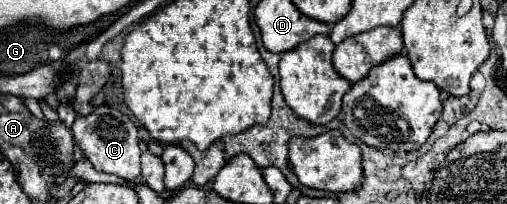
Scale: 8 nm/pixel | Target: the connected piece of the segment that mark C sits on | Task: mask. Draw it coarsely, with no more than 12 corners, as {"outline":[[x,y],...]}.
{"outline":[[100,105],[74,121],[74,141],[96,171],[140,175],[138,129]]}

